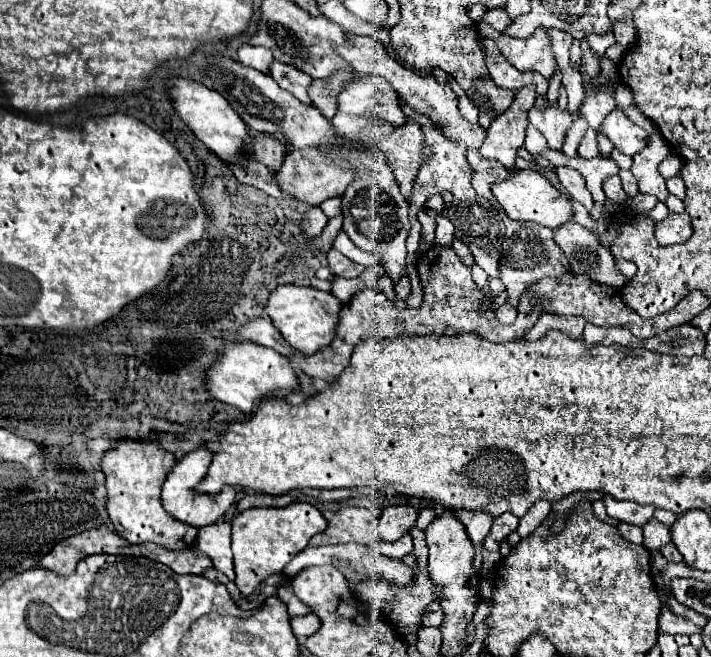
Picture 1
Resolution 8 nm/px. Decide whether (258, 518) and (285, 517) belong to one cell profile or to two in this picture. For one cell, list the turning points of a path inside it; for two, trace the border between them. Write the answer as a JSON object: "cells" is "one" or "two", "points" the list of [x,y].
{"cells":"one","points":[[271,514]]}

